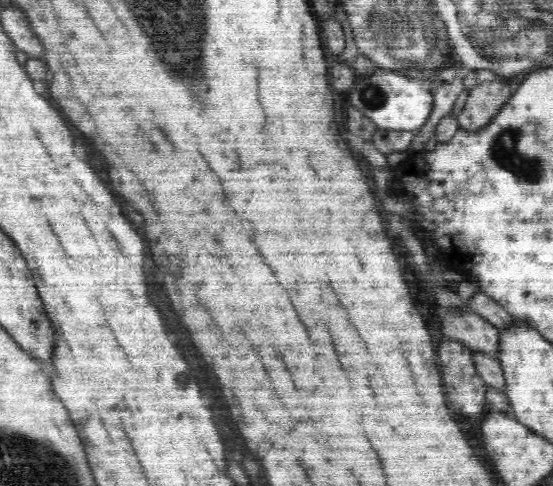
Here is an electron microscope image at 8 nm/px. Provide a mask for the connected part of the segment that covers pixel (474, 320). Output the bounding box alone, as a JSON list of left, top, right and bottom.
[441,311,500,358]

